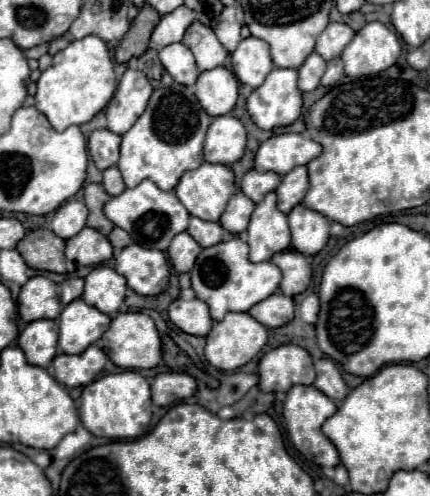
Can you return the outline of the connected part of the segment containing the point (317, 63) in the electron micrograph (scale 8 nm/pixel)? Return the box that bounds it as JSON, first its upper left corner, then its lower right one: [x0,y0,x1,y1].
[299,53,327,91]

